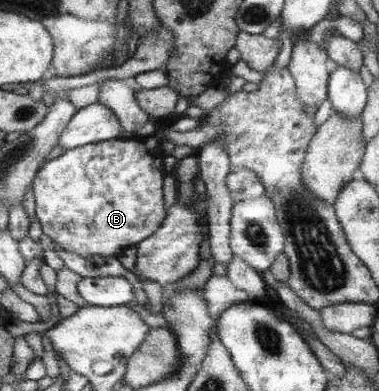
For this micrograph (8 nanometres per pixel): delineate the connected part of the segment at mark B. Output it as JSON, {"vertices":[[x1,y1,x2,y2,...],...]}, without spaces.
{"vertices":[[145,136,145,145,134,139,115,138,67,149,41,165,32,179,35,218,52,244,79,256,116,256,126,247,154,235,165,218,163,204,163,153,155,136]]}

